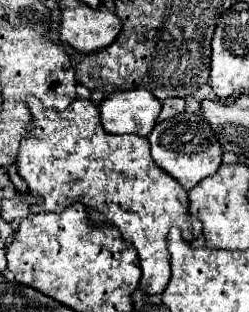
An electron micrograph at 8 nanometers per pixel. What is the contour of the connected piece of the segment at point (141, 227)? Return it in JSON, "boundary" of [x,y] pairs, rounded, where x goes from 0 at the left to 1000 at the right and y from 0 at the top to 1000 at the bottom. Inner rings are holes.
{"boundary":[[[108,314],[108,340],[124,353],[124,397],[76,468],[68,551],[108,583],[116,609],[165,628],[165,647],[124,660],[124,679],[221,679],[261,673],[293,647],[333,647],[382,705],[430,705],[462,718],[494,769],[542,788],[574,865],[558,929],[582,929],[582,942],[655,942],[687,891],[687,853],[663,795],[663,756],[679,731],[711,724],[743,776],[775,776],[807,750],[807,712],[751,686],[751,609],[614,526],[590,442],[430,429],[398,385],[398,346],[365,321],[309,314],[245,359],[221,346],[173,346],[149,314]]]}

